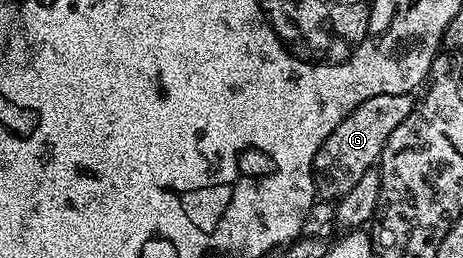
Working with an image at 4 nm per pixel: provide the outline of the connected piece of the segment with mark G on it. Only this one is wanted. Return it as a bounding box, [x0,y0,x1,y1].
[312,94,413,202]

